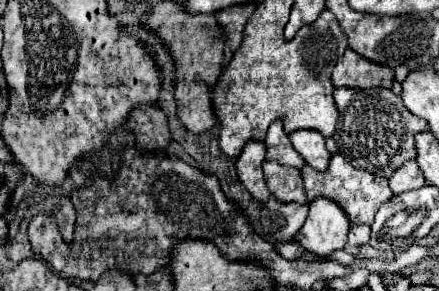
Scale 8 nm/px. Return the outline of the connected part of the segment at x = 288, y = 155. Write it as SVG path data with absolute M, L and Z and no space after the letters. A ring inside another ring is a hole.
M276 120L266 136L266 160L274 160L282 166L294 166L294 168L302 168L304 166L304 158L300 158L300 154L292 148L288 134L282 128L282 120Z

